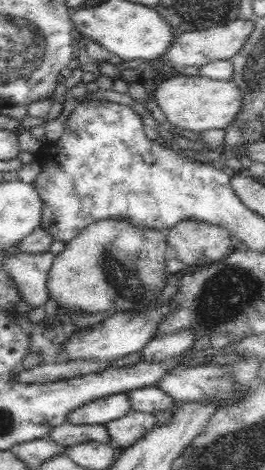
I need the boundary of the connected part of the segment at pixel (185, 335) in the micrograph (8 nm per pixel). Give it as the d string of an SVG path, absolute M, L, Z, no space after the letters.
M189 329L158 335L158 337L148 340L148 343L145 343L145 346L139 351L141 361L172 359L172 357L181 355L184 351L190 349L196 339L198 339L196 334Z

